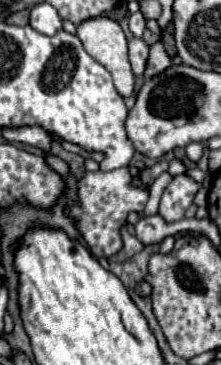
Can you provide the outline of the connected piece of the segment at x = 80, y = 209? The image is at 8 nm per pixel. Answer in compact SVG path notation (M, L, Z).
M117 168L111 172L101 172L101 170L87 172L79 182L79 198L81 198L81 204L69 208L69 214L77 220L83 238L91 246L91 252L97 258L109 258L121 248L119 228L125 224L127 214L131 210L141 212L149 194L137 192L137 188L131 186L129 168Z

